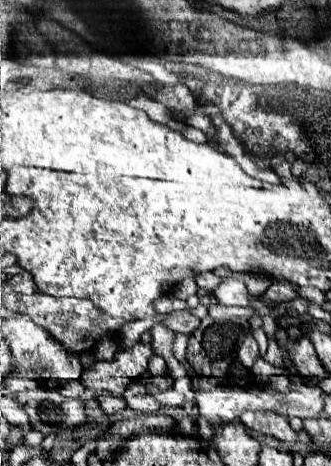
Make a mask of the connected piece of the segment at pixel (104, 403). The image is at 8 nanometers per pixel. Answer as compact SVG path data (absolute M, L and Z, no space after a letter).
M100 395L100 397L98 397L98 403L100 403L102 411L106 411L108 415L120 413L120 411L126 407L124 399L118 399L118 397L112 397L112 395L104 395L104 397Z

